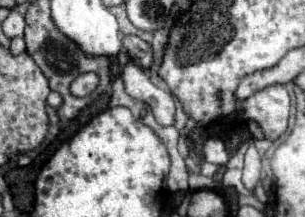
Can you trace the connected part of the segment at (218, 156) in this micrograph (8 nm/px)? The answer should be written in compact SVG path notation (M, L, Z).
M214 139L214 144L204 144L202 152L204 161L214 163L214 165L224 165L229 160L229 151L221 139Z

